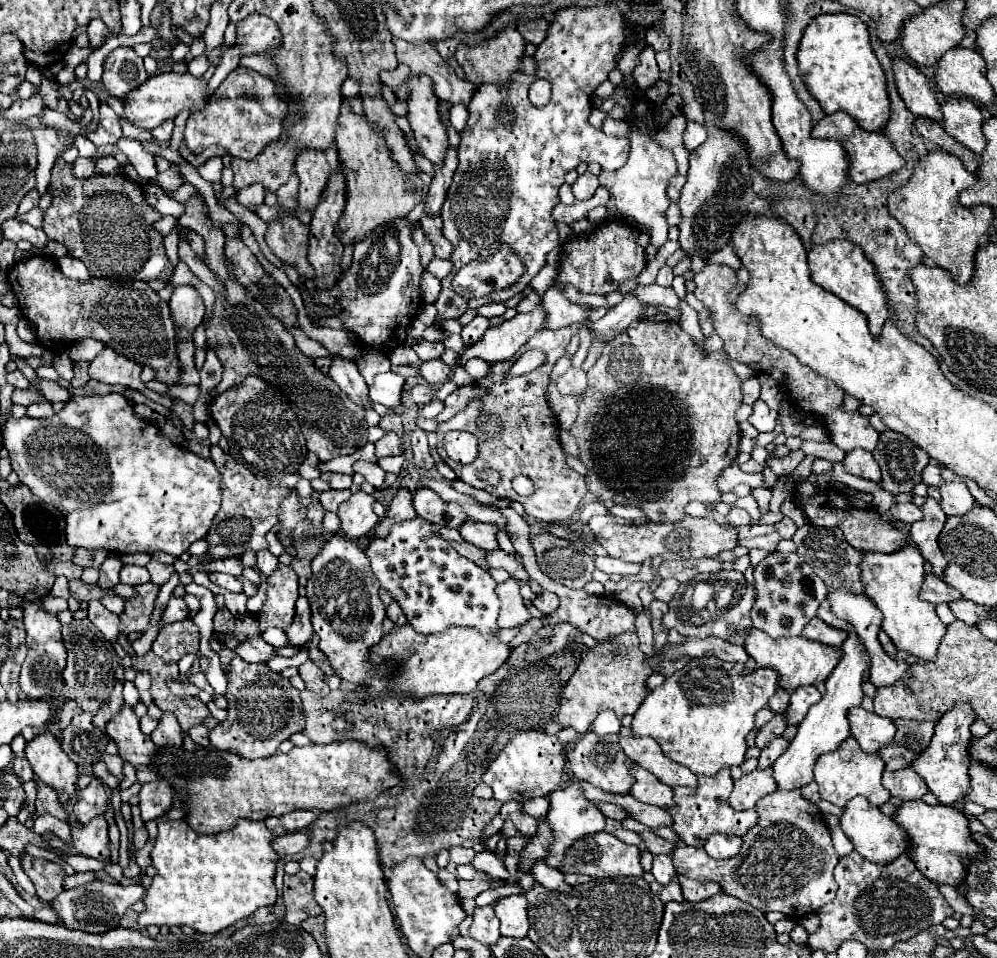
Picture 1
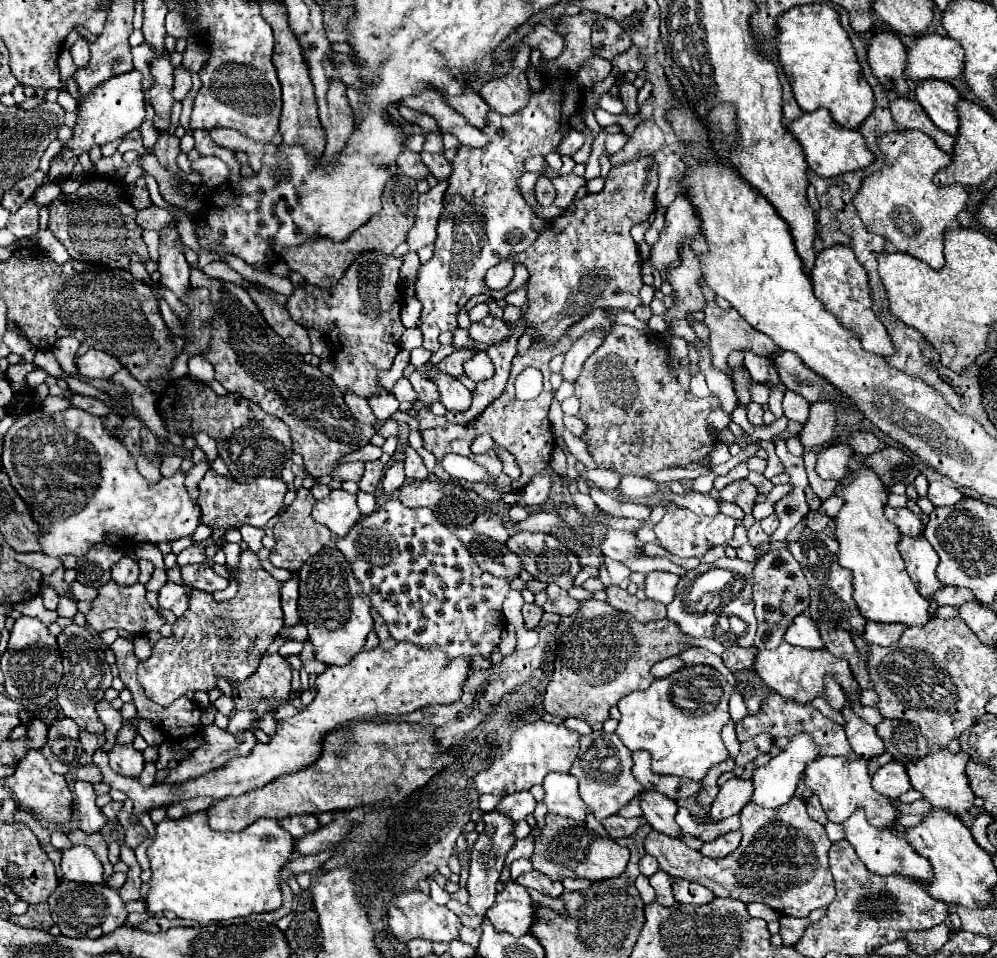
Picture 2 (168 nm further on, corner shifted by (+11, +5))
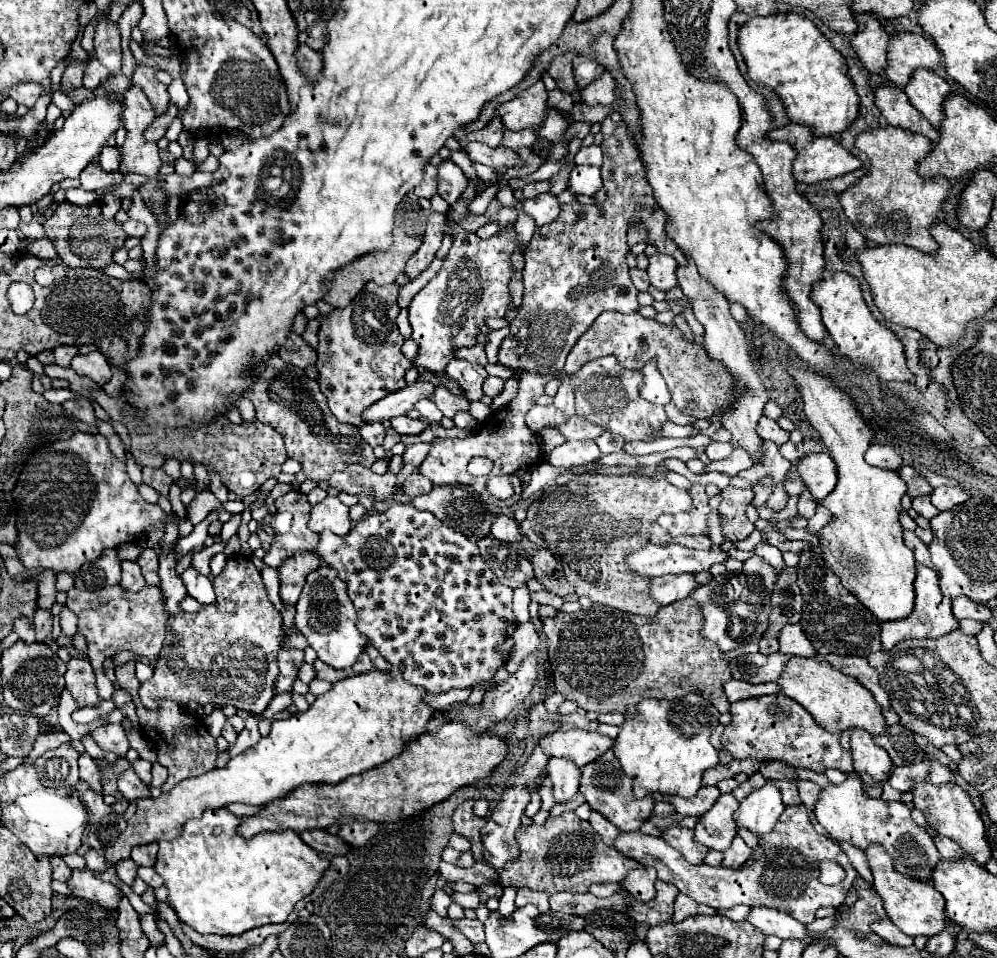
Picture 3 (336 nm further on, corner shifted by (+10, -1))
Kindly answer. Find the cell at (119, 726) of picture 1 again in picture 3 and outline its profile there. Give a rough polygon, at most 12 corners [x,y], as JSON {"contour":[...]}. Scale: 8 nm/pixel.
{"contour":[[133,768],[119,774],[119,792],[129,800],[147,798],[149,788]]}

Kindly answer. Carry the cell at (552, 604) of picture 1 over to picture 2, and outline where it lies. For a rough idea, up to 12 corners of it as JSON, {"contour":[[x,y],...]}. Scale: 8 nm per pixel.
{"contour":[[524,604],[524,626],[536,628],[544,610],[536,604]]}

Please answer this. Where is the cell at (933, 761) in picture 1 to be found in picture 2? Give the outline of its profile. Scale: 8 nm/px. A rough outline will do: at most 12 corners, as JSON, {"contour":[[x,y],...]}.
{"contour":[[936,750],[906,772],[936,810],[972,808],[966,752]]}

